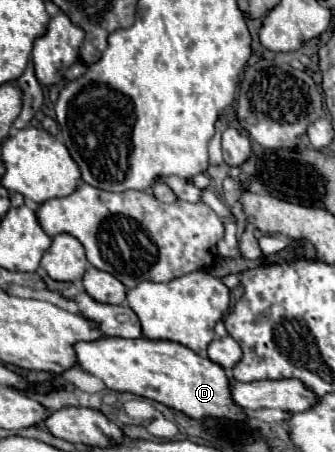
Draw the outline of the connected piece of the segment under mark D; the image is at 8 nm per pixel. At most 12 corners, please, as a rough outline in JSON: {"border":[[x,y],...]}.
{"border":[[105,337],[79,367],[191,419],[247,423],[225,369],[181,343]]}

